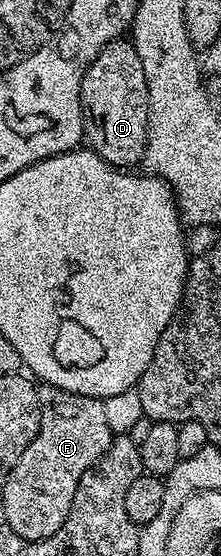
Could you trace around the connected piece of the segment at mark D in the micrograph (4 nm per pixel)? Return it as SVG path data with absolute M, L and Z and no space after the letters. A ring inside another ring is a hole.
M127 39L108 41L91 58L81 79L79 106L83 109L85 141L97 156L120 171L130 170L143 160L147 146L149 91L141 55Z

